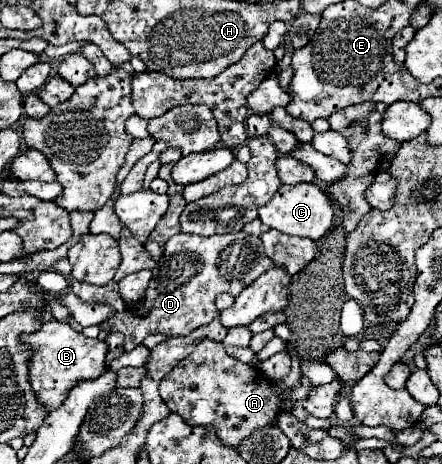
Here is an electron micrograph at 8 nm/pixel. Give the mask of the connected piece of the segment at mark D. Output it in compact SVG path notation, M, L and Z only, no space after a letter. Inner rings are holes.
M243 230L235 234L213 234L213 236L195 236L195 234L177 234L167 240L163 256L153 268L153 278L145 292L141 304L125 304L119 296L117 282L105 286L91 286L85 282L71 282L71 290L87 302L107 304L117 310L117 316L101 324L101 336L111 332L121 332L125 336L125 350L135 348L149 334L165 336L185 336L199 326L209 324L217 316L215 298L221 292L239 294L247 288L259 274L267 272L273 266L271 258L263 252L259 236L247 236Z

